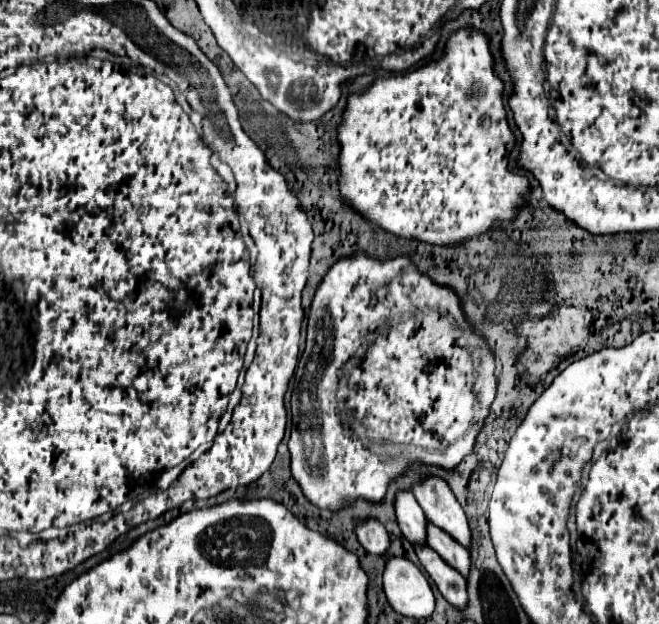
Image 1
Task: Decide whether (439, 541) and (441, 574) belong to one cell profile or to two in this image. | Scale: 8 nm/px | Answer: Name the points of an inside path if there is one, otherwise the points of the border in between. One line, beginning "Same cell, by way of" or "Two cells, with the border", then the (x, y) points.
Two cells, with the border (427, 546), (434, 549), (443, 559), (443, 562), (448, 563), (450, 567), (453, 567), (467, 580)

